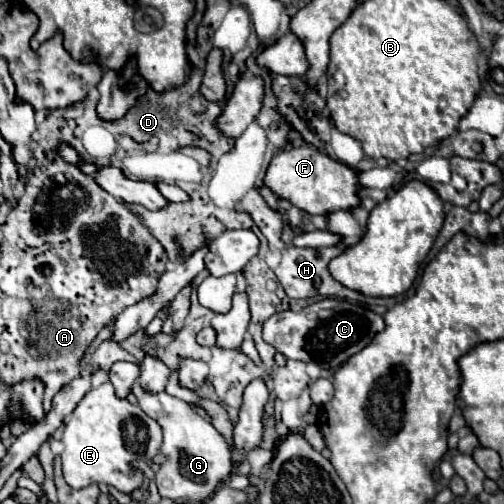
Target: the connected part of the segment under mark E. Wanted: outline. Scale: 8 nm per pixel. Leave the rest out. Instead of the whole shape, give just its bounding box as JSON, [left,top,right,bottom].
[60,382,162,494]

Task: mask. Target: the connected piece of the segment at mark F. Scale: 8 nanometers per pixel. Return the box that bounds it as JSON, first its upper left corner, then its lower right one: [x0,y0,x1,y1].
[264,144,358,214]

